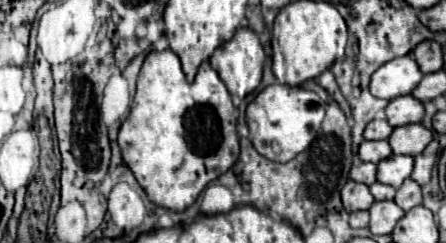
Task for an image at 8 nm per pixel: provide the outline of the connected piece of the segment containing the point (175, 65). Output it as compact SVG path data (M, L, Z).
M170 48L162 52L152 50L146 56L140 70L132 110L120 126L118 146L122 150L124 162L134 172L136 180L146 190L148 198L154 204L164 206L172 212L182 212L196 202L196 198L208 186L208 182L214 182L222 172L230 170L230 166L234 166L234 162L238 160L240 144L238 144L236 120L238 120L238 110L232 104L230 92L220 80L218 72L210 66L210 62L202 62L194 82L188 84L180 66L180 58Z

